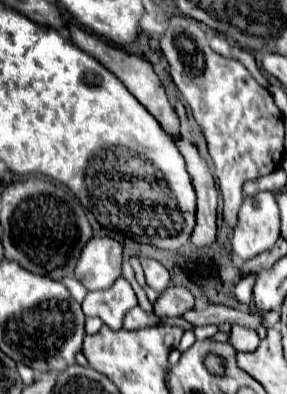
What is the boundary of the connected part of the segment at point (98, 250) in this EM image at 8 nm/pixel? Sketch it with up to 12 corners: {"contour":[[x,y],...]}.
{"contour":[[93,237],[81,251],[75,277],[107,289],[121,277],[123,245]]}

